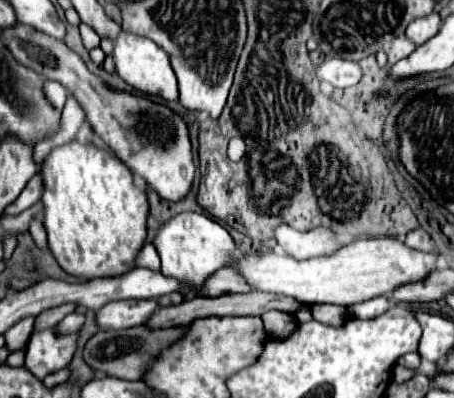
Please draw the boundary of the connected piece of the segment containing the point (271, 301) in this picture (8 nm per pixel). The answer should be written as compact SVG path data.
M226 293L220 297L188 297L184 299L180 305L172 305L172 307L162 307L158 309L152 317L150 317L150 325L152 327L176 327L176 325L190 325L196 319L204 319L204 317L238 317L238 315L262 315L270 309L280 309L286 313L294 313L302 303L286 297L286 295L274 295L274 293Z

